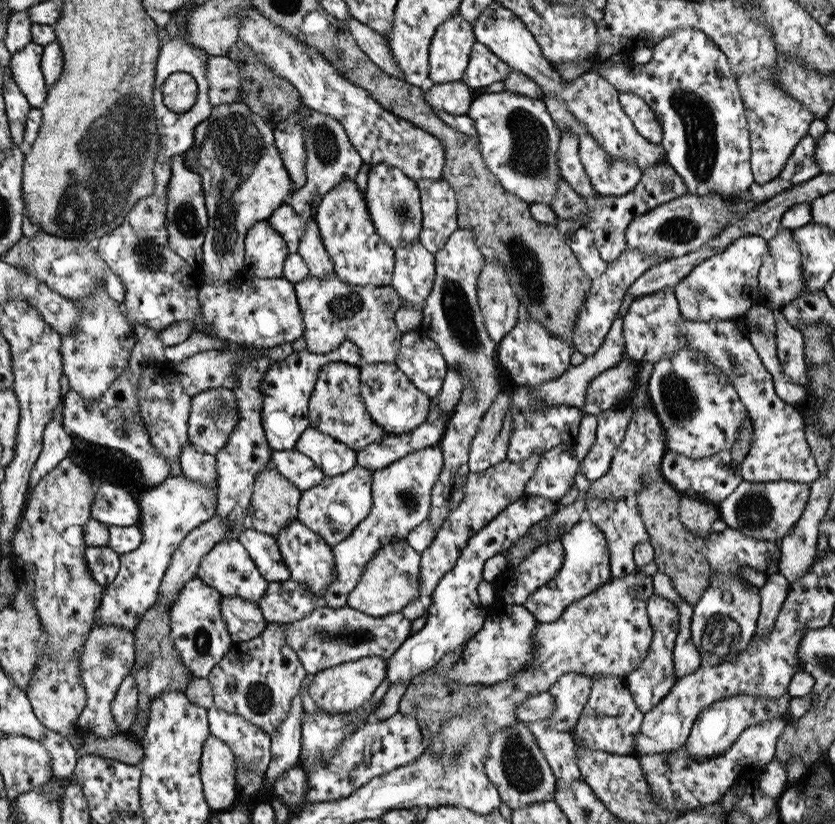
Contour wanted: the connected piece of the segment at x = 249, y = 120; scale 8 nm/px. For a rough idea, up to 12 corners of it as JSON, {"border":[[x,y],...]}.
{"border":[[212,108],[185,154],[202,177],[206,285],[295,190],[268,120]]}

